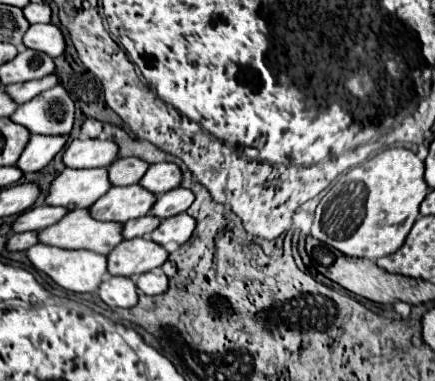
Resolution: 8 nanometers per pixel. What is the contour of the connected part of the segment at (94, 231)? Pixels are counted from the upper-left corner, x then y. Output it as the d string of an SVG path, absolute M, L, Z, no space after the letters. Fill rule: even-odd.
M75 208L71 210L63 220L59 220L57 224L45 228L39 232L39 242L43 244L51 244L51 246L59 246L59 248L87 248L87 250L95 250L99 254L107 254L111 252L111 248L115 248L117 244L123 242L123 224L115 224L115 222L101 222L95 220L91 216L89 208Z

